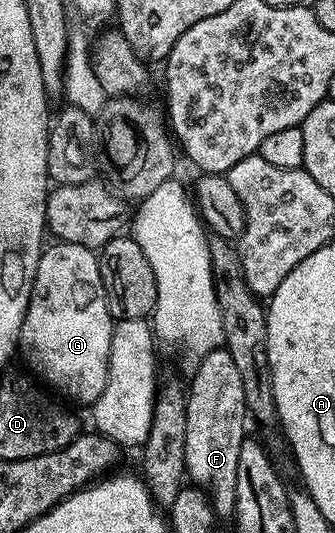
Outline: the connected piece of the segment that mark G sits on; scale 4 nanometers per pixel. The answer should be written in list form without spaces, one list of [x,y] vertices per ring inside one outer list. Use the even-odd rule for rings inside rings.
[[[53,242],[50,248],[48,245],[42,251],[39,266],[35,270],[31,298],[23,318],[21,336],[17,340],[19,356],[25,359],[24,367],[38,381],[46,385],[49,383],[54,388],[52,389],[54,393],[62,392],[57,394],[66,401],[74,400],[77,404],[91,406],[99,398],[99,394],[103,394],[103,386],[107,386],[114,323],[113,317],[109,315],[107,298],[99,274],[98,253],[94,249],[84,248],[78,244]]]

